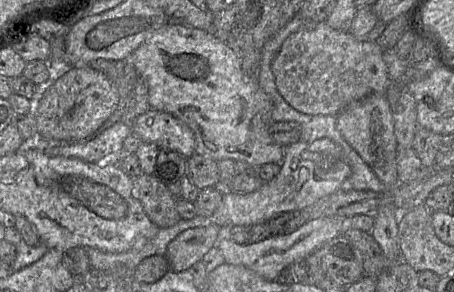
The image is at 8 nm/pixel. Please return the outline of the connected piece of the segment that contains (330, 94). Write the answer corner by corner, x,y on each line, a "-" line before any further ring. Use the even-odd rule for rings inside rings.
325,21
291,34
271,62
279,93
297,111
309,115
337,115
349,103
369,95
385,95
389,76
383,49
375,41
360,41
349,31
330,27

